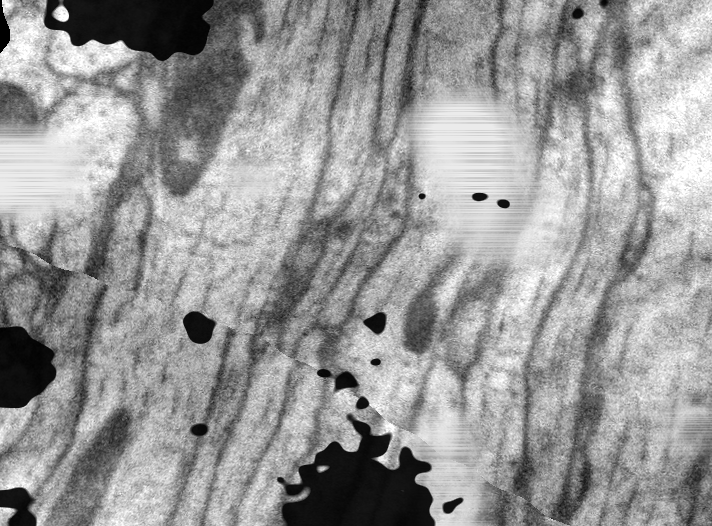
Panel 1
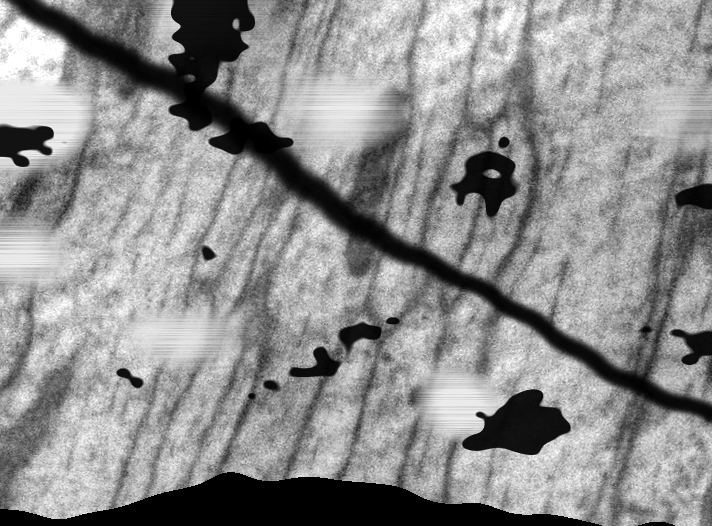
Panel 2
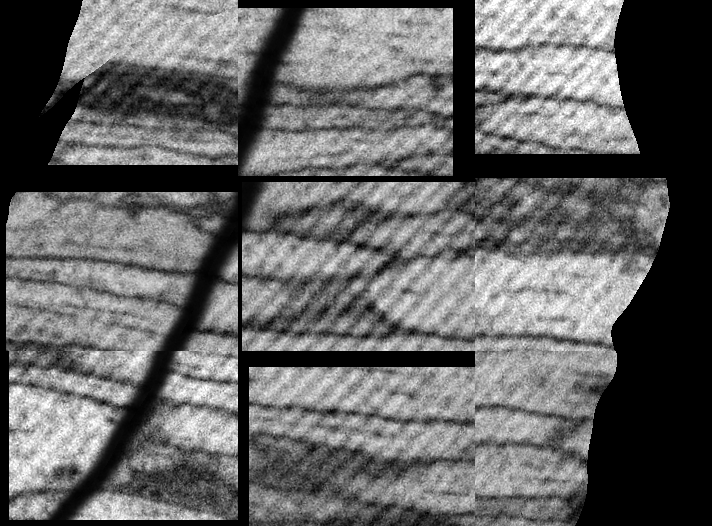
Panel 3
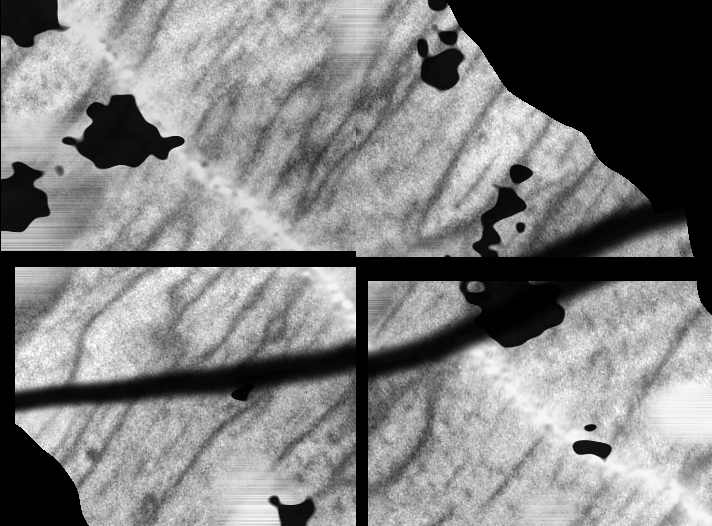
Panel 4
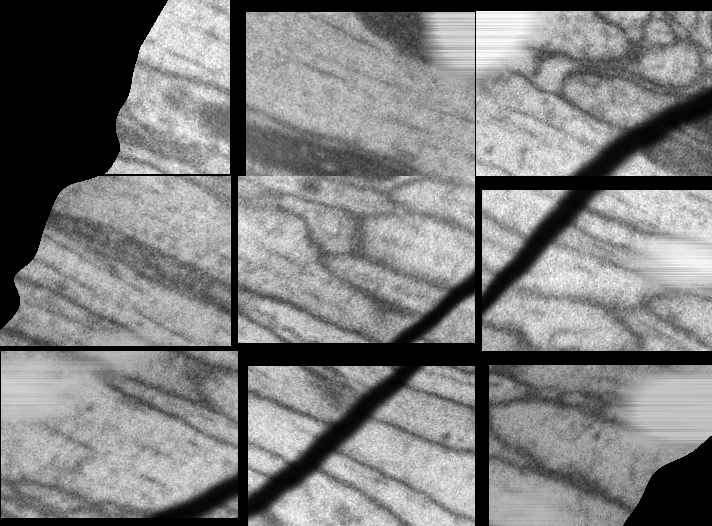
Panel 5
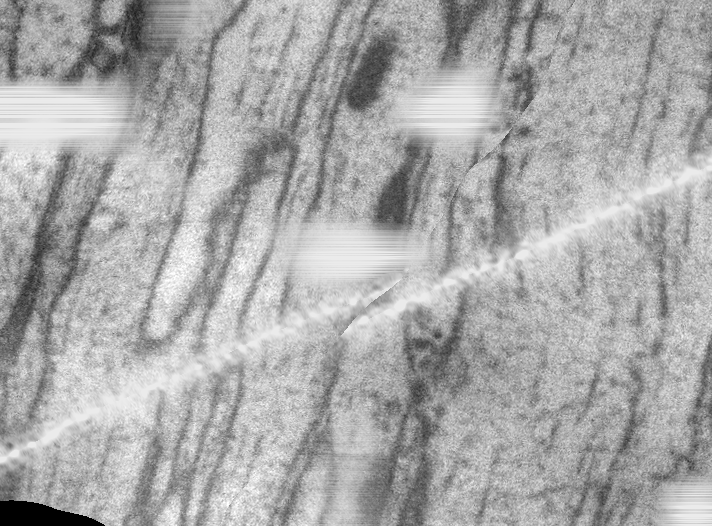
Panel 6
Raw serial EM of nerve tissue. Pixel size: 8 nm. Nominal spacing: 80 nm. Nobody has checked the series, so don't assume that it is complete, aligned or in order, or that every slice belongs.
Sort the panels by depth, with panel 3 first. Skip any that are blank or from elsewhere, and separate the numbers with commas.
3, 5, 1, 2, 4, 6

